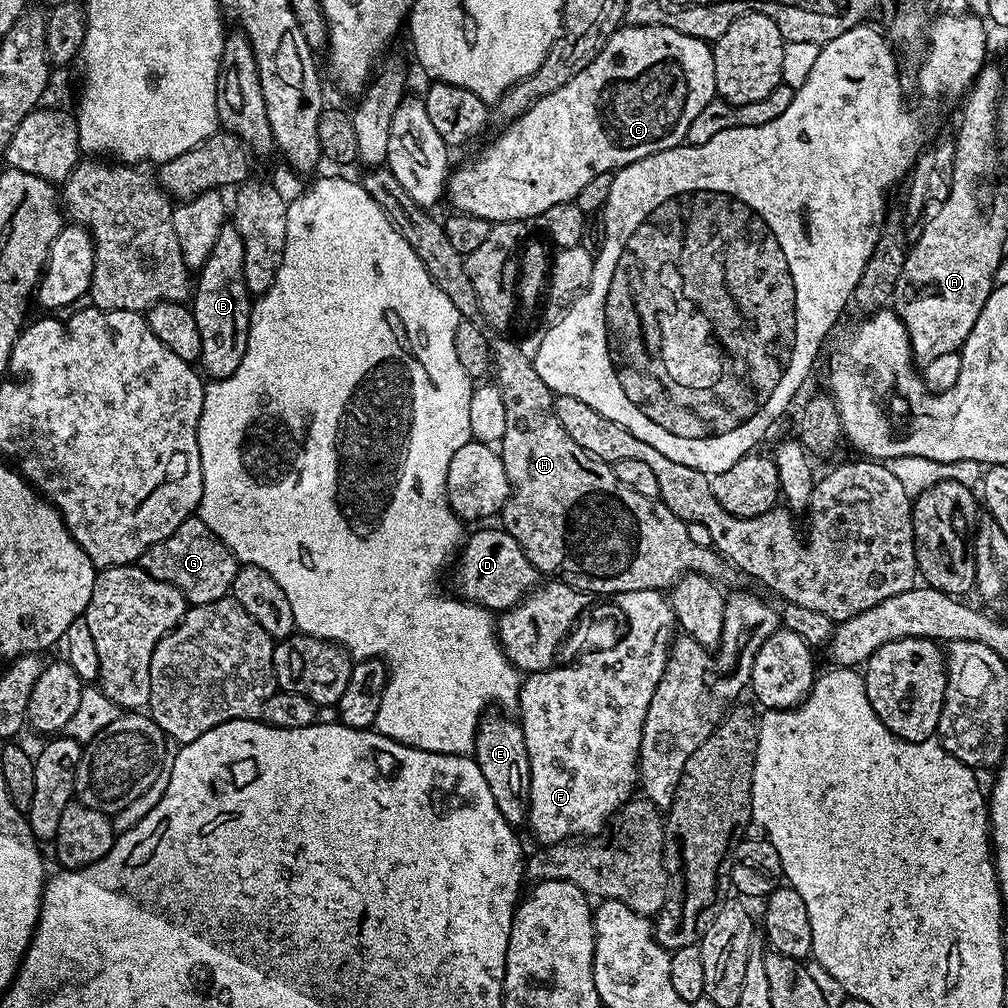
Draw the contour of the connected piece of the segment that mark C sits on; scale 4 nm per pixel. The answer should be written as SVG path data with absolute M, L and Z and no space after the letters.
M657 24L621 26L602 46L598 55L581 72L574 74L574 78L570 78L570 82L566 82L566 86L558 86L558 90L535 100L518 119L511 121L505 127L508 129L477 160L472 160L469 164L462 165L461 168L453 167L446 181L446 200L453 204L453 209L456 212L465 212L467 216L486 218L493 224L501 224L511 220L531 221L533 218L540 216L542 210L550 210L550 206L575 201L578 190L582 190L582 186L586 186L586 182L590 182L590 178L594 178L594 174L619 170L627 164L638 162L642 158L654 155L656 152L661 152L667 148L681 147L688 135L690 122L694 122L694 118L698 118L699 112L708 104L711 104L715 96L714 58L712 57L712 48L709 41L699 40L693 36L682 34L673 28L658 26Z

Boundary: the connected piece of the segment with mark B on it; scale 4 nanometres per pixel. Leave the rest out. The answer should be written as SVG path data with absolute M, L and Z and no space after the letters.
M225 223L224 227L221 228L218 242L214 242L214 250L204 267L199 269L198 276L200 276L200 281L197 284L195 281L194 295L190 300L194 322L198 322L198 338L201 339L198 364L205 377L212 376L208 378L213 381L224 380L230 374L234 374L234 370L238 370L238 366L242 362L242 354L246 354L246 342L252 321L253 301L250 299L244 277L244 247L235 223Z

